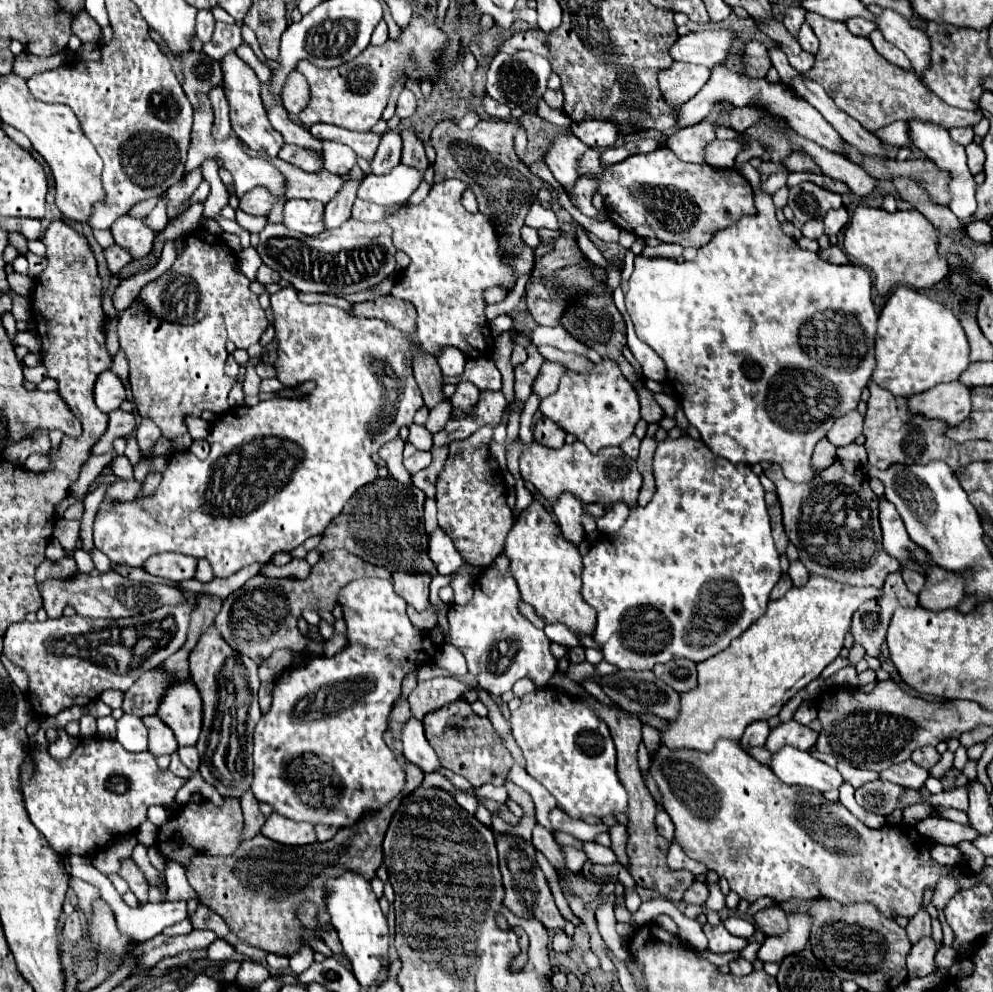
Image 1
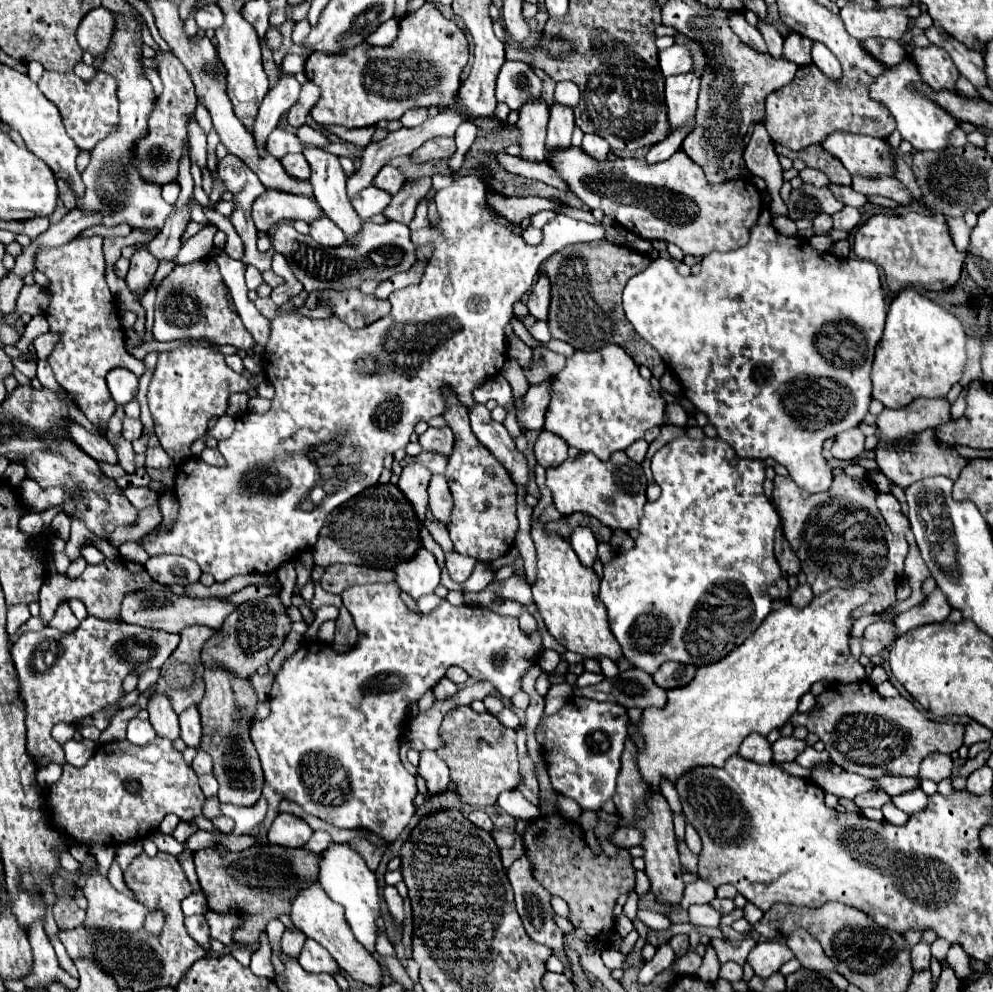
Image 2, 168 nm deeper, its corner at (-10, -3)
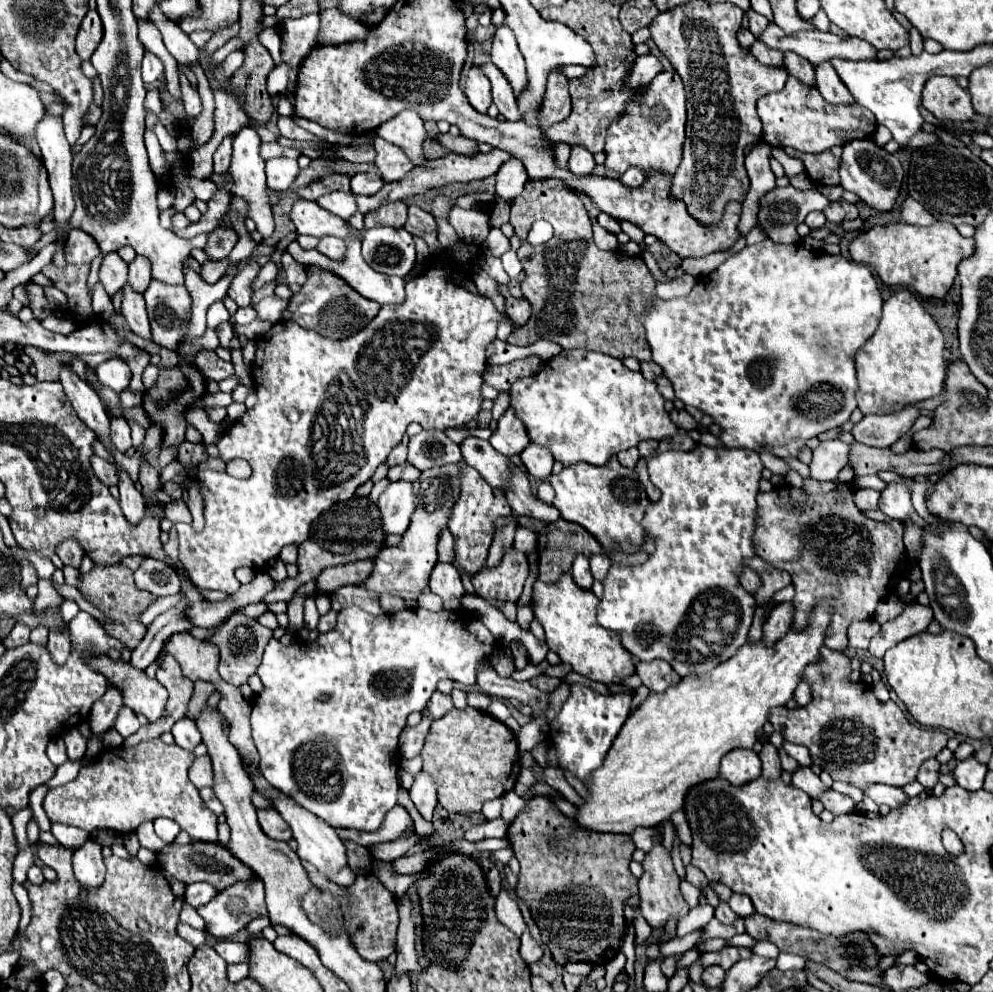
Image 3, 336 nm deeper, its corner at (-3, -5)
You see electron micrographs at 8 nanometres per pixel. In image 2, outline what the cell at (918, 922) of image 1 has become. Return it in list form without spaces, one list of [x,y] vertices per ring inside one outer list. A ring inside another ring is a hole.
[[[919,942],[917,946],[911,948],[911,966],[913,972],[921,972],[929,968],[929,960],[931,960],[931,946],[925,942]]]

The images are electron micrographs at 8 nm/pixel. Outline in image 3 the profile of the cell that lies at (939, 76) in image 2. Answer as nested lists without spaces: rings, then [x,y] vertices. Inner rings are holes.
[[[932,76],[924,84],[924,108],[938,120],[968,120],[974,114],[970,94],[952,76]]]

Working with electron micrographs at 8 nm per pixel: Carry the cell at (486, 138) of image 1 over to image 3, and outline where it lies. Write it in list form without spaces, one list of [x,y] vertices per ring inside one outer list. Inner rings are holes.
[[[376,130],[368,132],[364,136],[368,140],[372,140],[372,144],[376,148],[376,160],[374,162],[380,168],[380,176],[386,182],[400,180],[400,178],[404,178],[414,168],[414,162],[406,156],[406,152],[400,146],[394,146],[390,142],[386,142],[384,138],[380,138]]]

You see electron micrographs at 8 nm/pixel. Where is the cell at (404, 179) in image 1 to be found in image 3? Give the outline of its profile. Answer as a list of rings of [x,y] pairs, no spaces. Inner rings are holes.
[[[330,192],[322,198],[318,198],[320,206],[324,206],[326,210],[330,210],[332,214],[350,220],[350,216],[354,216],[358,212],[358,204],[356,204],[356,194],[352,192]]]

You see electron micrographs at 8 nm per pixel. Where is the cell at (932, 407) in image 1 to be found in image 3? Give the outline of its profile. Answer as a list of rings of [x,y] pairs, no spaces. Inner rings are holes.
[[[906,406],[892,414],[868,414],[852,430],[856,442],[868,444],[872,448],[890,448],[914,426],[920,410],[916,406]]]

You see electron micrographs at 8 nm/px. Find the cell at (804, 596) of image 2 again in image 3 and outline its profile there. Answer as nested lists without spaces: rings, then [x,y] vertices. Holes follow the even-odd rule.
[[[782,602],[782,604],[778,604],[778,606],[770,612],[770,616],[768,616],[766,624],[764,624],[764,642],[766,642],[766,644],[772,644],[772,642],[780,640],[780,638],[788,632],[788,628],[790,628],[790,624],[792,624],[792,616],[794,616],[794,606],[792,606],[792,602]]]

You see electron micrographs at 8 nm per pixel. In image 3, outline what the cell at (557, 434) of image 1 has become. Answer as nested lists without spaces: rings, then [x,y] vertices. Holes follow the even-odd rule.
[[[530,444],[522,454],[520,454],[528,474],[532,474],[534,478],[546,480],[552,472],[552,464],[554,464],[554,456],[552,452],[548,452],[546,446],[540,444]]]

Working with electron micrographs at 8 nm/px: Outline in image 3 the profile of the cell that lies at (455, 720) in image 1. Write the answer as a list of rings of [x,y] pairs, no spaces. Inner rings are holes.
[[[452,708],[446,716],[434,720],[432,726],[430,726],[430,732],[428,732],[428,736],[426,736],[426,744],[424,744],[424,748],[422,748],[422,758],[424,758],[424,770],[430,772],[430,774],[434,774],[434,778],[436,778],[436,786],[438,786],[438,802],[440,802],[448,812],[460,812],[460,814],[464,814],[464,812],[480,812],[486,800],[500,798],[500,796],[504,796],[506,792],[514,790],[516,780],[518,780],[518,776],[514,776],[514,772],[516,772],[516,760],[518,760],[518,742],[516,742],[516,736],[514,736],[502,722],[498,722],[496,718],[492,718],[492,716],[488,716],[486,712],[476,710],[476,708],[466,708],[466,710]]]

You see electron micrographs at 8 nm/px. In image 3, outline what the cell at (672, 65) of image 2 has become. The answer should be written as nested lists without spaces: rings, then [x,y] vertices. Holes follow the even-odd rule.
[[[654,54],[640,56],[636,60],[636,66],[632,68],[632,74],[630,74],[630,80],[634,82],[632,86],[646,86],[646,84],[650,84],[662,70],[664,70],[664,66],[660,64],[660,60]]]

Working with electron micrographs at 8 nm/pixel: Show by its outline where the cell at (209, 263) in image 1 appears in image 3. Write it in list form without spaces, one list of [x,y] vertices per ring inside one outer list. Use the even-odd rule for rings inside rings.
[[[152,280],[144,292],[146,310],[152,326],[152,342],[174,350],[190,328],[192,296],[184,284]]]

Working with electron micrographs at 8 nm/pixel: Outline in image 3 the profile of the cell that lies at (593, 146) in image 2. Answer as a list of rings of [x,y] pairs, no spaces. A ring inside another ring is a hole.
[[[574,146],[572,148],[572,156],[568,160],[568,170],[572,170],[578,176],[590,174],[594,170],[596,162],[594,162],[594,154],[588,152],[584,146]]]

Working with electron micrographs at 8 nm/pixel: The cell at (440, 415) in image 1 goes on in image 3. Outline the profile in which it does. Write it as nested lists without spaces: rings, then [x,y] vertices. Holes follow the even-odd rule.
[[[422,430],[418,436],[410,438],[408,444],[408,462],[418,470],[428,470],[432,466],[456,464],[462,460],[460,446],[454,444],[440,430]]]

